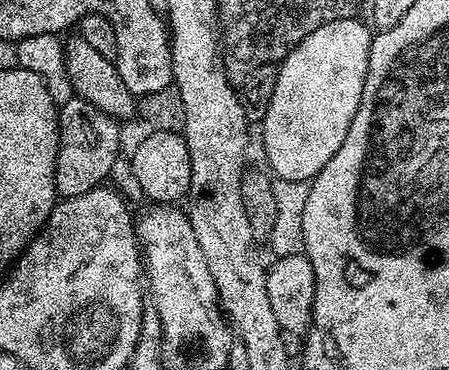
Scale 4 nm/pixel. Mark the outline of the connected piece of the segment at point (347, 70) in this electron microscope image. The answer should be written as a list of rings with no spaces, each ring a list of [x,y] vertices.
[[[340,18],[324,24],[291,49],[280,62],[276,92],[272,92],[272,100],[260,123],[262,146],[266,149],[265,165],[272,171],[274,178],[310,182],[322,171],[324,164],[328,164],[328,160],[340,152],[340,144],[344,144],[344,136],[348,136],[352,116],[356,116],[356,108],[362,99],[368,72],[372,30],[364,23],[356,18]]]

